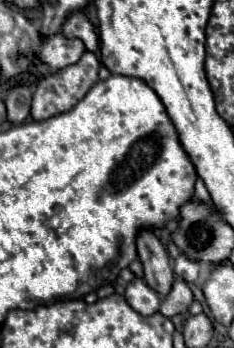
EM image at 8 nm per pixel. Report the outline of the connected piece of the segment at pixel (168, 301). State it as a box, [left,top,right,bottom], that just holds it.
[159,281,192,319]

